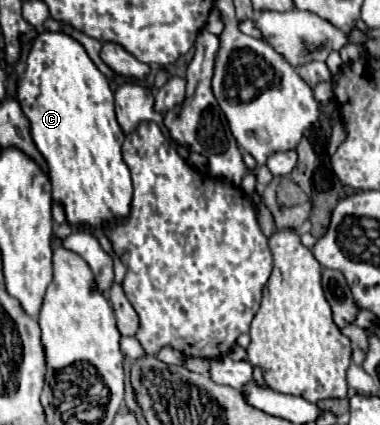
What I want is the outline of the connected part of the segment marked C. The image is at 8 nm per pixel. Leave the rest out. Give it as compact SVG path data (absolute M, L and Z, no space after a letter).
M39 32L33 38L31 52L27 56L27 68L19 80L17 100L23 108L23 114L31 122L31 136L47 160L49 178L53 184L53 200L65 206L67 222L77 228L81 224L103 226L107 220L121 218L129 214L133 186L129 168L121 158L123 130L117 124L113 110L113 92L107 78L97 70L93 60L87 56L85 48L65 32Z

